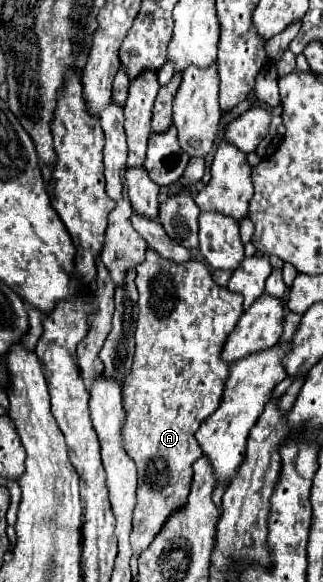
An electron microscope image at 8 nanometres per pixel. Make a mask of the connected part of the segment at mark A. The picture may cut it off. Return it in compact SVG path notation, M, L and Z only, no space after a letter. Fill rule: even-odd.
M147 249L145 261L135 269L135 285L139 291L139 317L135 331L135 357L133 367L123 379L123 409L127 413L121 435L127 455L137 465L137 507L133 513L131 549L141 555L143 549L163 529L167 519L187 505L187 493L193 479L193 463L203 455L195 439L199 425L219 407L223 381L227 381L227 365L219 353L227 335L235 329L243 315L243 297L229 289L219 289L211 281L211 273L201 261L187 261L183 265L159 257Z

